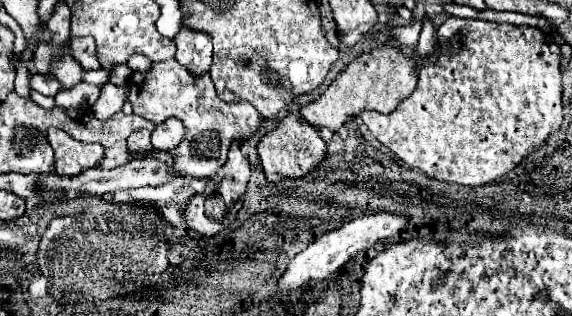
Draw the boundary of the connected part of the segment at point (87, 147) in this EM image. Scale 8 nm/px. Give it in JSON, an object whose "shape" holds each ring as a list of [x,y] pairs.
{"shape":[[[48,130],[48,144],[54,150],[54,172],[58,176],[78,176],[84,170],[98,166],[104,158],[104,148],[100,144],[78,142],[64,130]]]}

